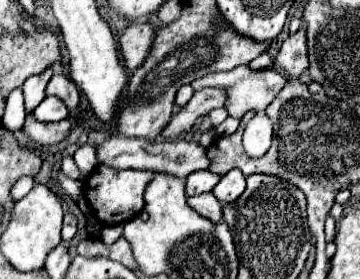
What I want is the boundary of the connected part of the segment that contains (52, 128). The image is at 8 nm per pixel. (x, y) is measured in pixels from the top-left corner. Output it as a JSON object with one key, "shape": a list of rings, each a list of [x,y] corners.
{"shape":[[[27,113],[27,119],[21,131],[39,145],[55,145],[69,135],[69,129],[71,129],[69,119],[57,121],[57,123],[41,123],[33,119],[33,113]]]}

